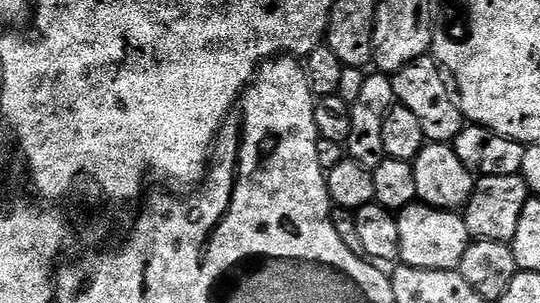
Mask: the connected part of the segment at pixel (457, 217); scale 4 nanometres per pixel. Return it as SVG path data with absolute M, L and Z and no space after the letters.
M419 201L403 207L395 216L398 225L399 262L414 269L442 269L454 271L459 268L462 253L466 253L470 236L463 214L444 211Z

